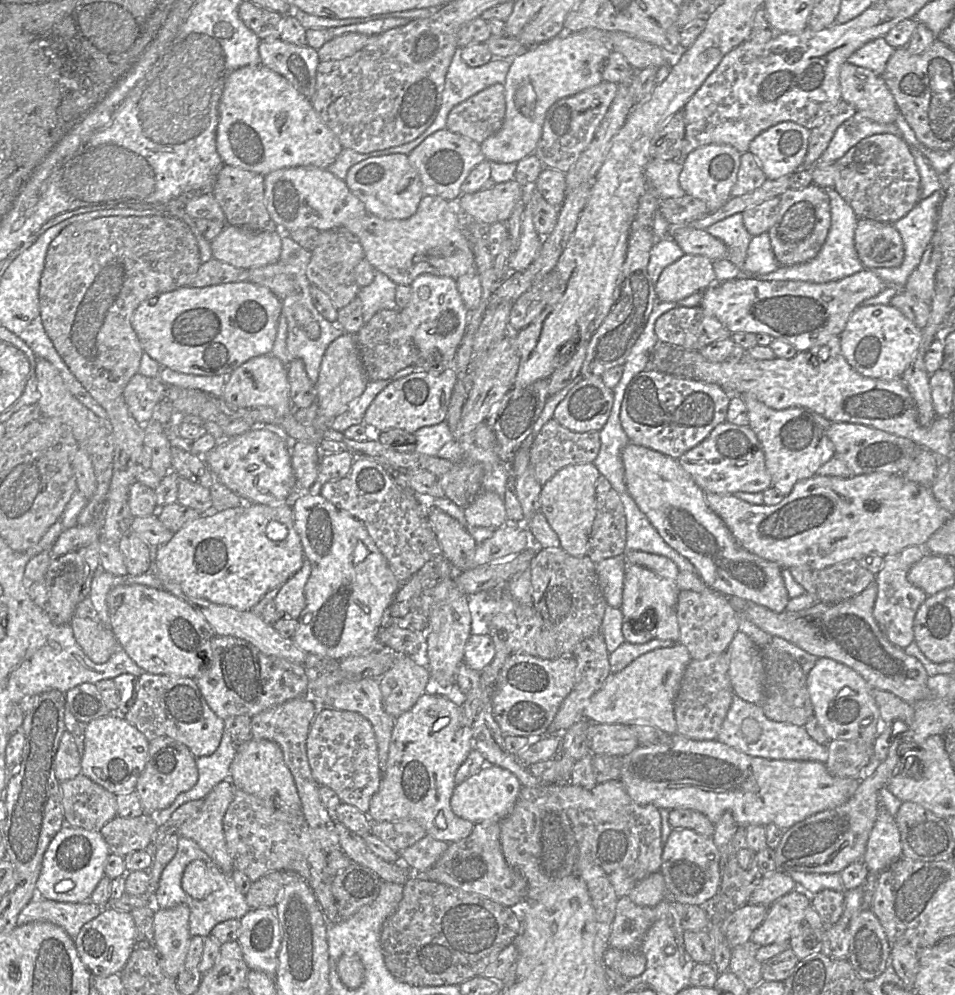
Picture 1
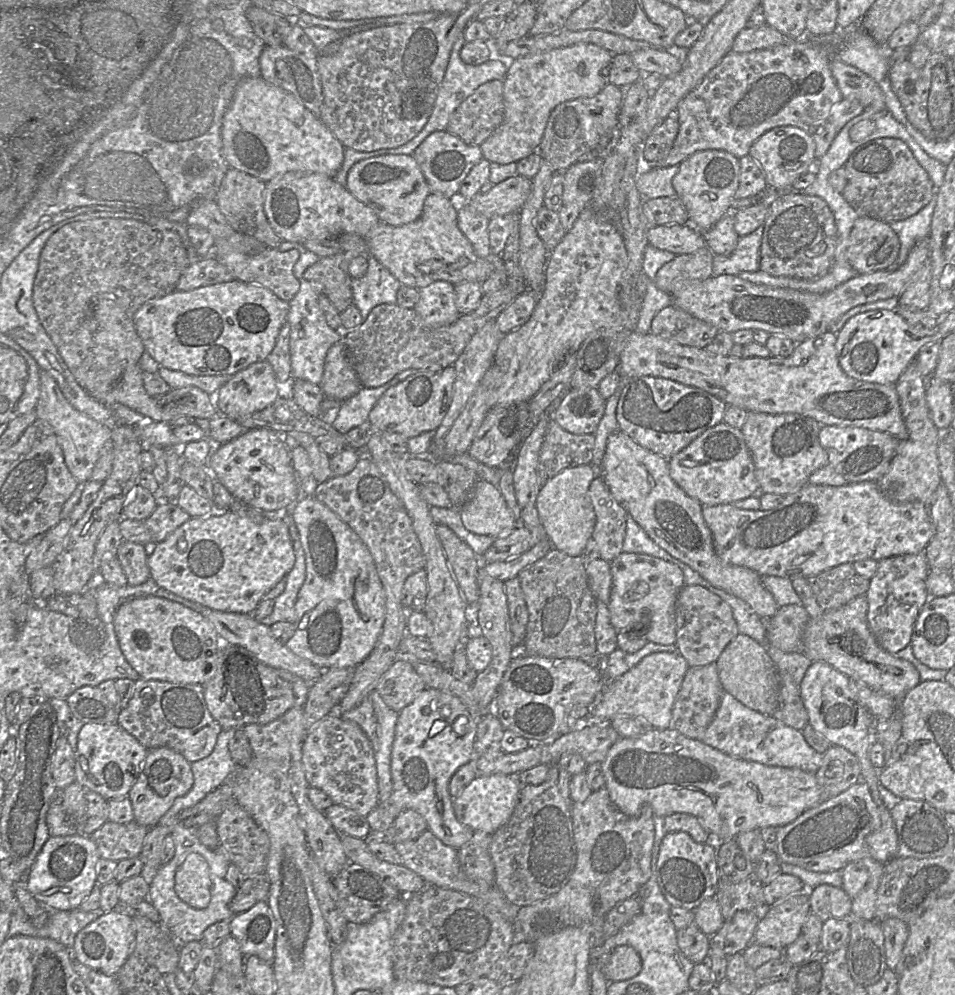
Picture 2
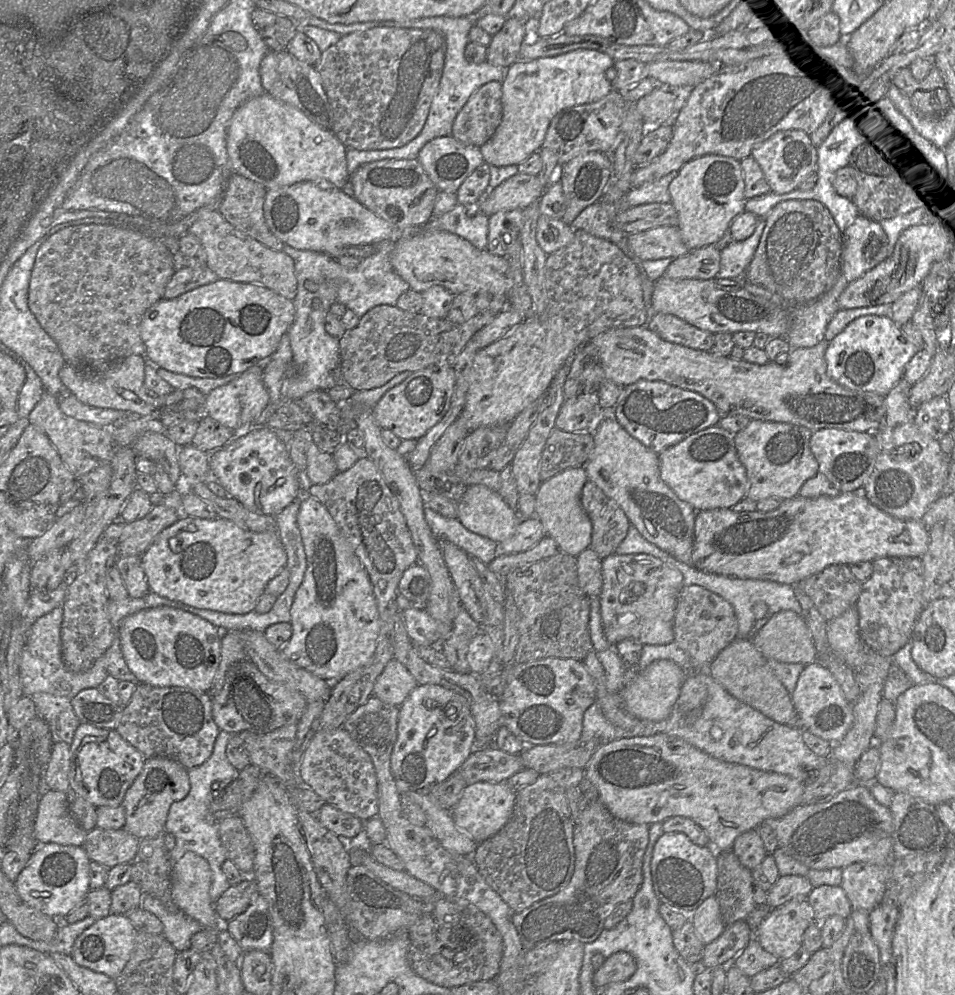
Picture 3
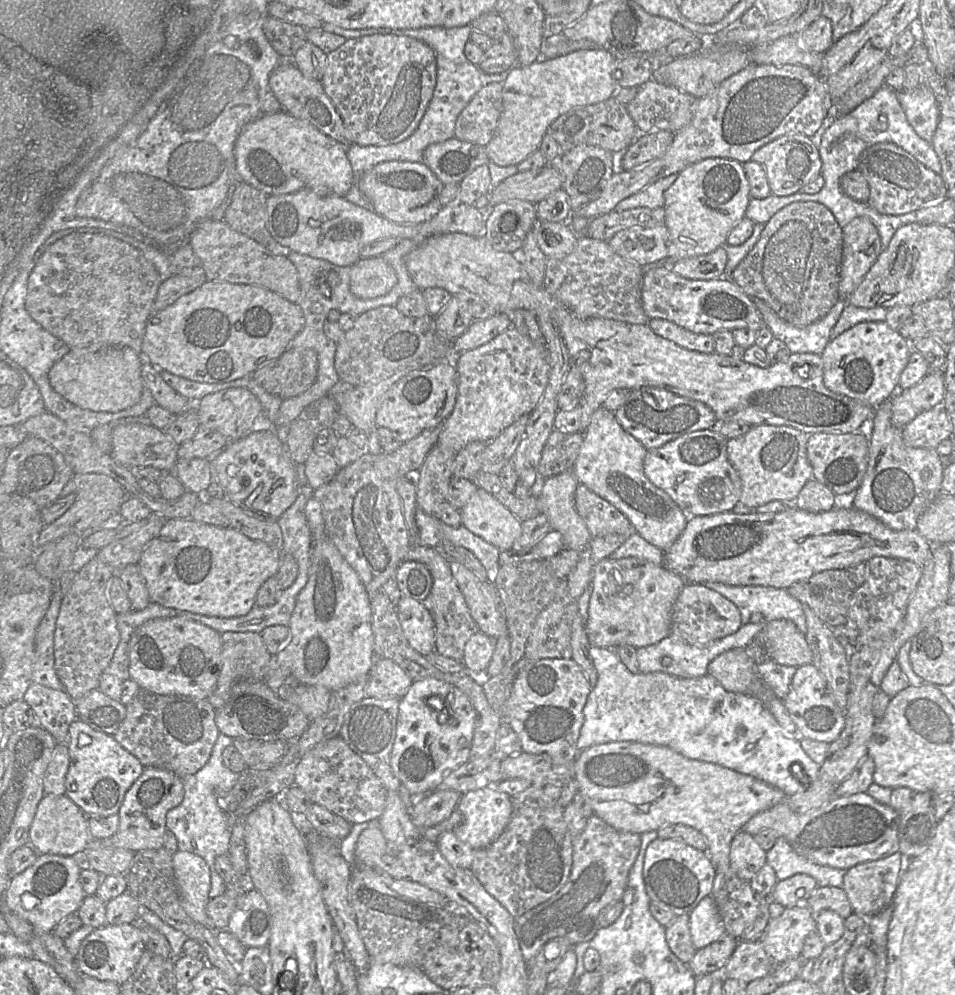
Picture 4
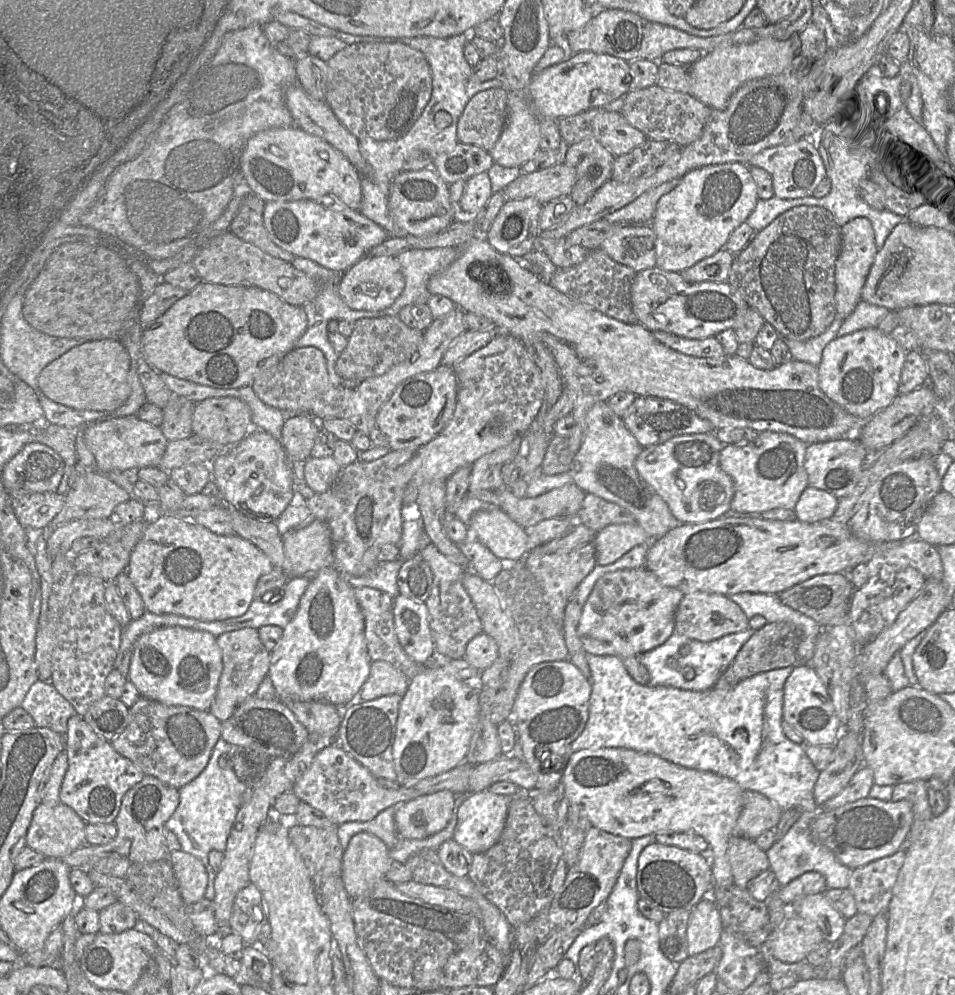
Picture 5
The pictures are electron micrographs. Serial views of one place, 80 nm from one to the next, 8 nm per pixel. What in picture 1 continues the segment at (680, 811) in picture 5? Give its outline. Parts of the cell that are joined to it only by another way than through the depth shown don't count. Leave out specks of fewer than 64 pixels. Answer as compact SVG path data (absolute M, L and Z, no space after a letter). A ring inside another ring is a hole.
M678 733L671 735L667 741L660 744L637 746L631 753L622 756L621 774L619 781L634 802L641 805L652 804L657 808L674 808L693 809L703 813L713 824L715 824L723 813L730 812L738 826L746 827L747 825L775 824L782 830L786 830L794 824L806 819L807 817L818 812L835 808L848 801L860 784L860 779L840 778L832 776L826 769L825 763L818 761L801 761L801 760L775 760L762 757L748 756L736 749L719 742L717 740L693 740Z

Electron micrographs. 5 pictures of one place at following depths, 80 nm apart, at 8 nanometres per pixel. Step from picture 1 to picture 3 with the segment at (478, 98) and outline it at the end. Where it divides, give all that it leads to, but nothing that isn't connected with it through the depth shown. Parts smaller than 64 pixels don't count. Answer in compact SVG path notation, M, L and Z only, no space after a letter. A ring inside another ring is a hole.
M491 81L477 89L457 114L452 136L458 141L481 147L502 120L502 83Z

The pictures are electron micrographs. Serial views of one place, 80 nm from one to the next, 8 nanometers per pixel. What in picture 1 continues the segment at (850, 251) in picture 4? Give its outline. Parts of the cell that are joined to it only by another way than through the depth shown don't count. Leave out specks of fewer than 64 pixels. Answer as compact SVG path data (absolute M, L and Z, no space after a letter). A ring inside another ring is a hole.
M858 218L854 244L865 269L898 267L903 262L903 241L891 223Z

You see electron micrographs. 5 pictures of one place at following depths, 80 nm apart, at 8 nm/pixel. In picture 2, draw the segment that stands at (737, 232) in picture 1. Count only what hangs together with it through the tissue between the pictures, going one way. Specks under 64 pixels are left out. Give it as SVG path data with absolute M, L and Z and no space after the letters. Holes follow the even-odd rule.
M728 212L710 230L703 233L706 246L714 255L728 255L734 251L739 235L734 230L734 214Z

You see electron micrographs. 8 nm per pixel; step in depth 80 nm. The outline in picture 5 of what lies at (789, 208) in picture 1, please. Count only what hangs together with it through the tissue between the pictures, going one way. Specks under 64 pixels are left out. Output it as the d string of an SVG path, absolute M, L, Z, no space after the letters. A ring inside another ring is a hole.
M797 206L756 232L749 243L734 255L727 282L750 308L776 329L780 338L806 341L825 332L836 316L835 267L840 251L841 227L834 216L822 207Z

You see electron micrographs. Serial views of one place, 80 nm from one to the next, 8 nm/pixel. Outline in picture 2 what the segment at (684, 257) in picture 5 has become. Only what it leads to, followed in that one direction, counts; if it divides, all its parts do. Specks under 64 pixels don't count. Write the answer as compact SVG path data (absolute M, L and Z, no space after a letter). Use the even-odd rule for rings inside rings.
M722 150L698 151L680 163L672 186L687 210L688 225L703 234L728 212L734 212L731 204L736 199L739 171L739 159Z

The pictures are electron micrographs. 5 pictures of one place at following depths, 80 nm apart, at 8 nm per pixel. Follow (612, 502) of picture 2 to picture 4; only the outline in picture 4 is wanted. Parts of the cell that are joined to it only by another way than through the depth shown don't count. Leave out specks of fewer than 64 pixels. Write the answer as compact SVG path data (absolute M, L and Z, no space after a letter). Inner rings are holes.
M582 484L576 490L575 508L592 538L609 534L628 538L635 531L620 510Z

